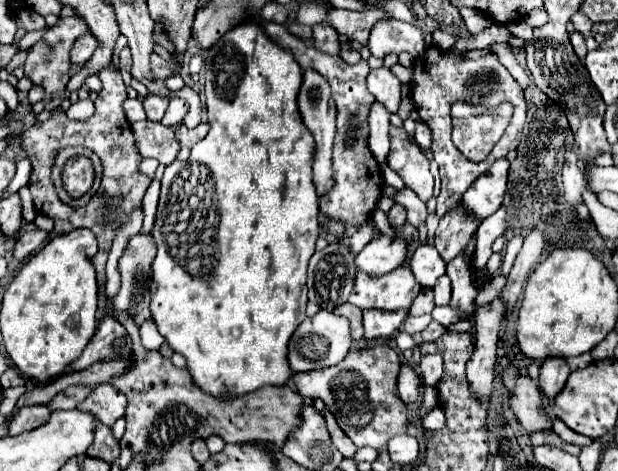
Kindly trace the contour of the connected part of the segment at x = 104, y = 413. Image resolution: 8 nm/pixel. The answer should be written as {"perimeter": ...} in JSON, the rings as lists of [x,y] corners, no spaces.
{"perimeter":[[[99,384],[93,388],[89,398],[77,406],[81,412],[93,414],[105,426],[113,426],[125,414],[127,398],[111,384]]]}

